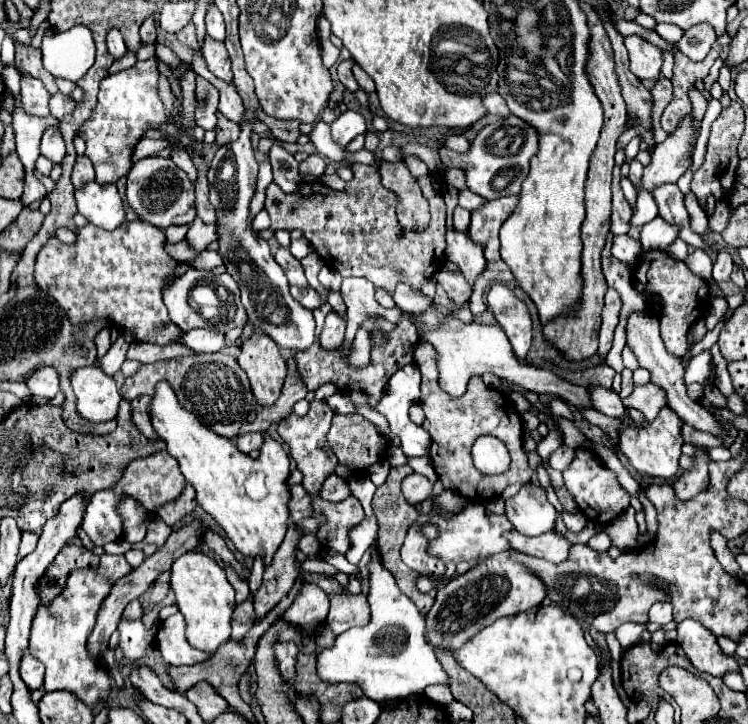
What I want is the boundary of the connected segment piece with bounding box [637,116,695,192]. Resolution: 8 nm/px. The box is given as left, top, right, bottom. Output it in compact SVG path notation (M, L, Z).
M687 116L681 120L677 132L669 134L663 144L651 152L651 164L645 166L645 172L637 184L637 192L653 192L657 184L677 182L691 164L691 144L695 142L693 118Z

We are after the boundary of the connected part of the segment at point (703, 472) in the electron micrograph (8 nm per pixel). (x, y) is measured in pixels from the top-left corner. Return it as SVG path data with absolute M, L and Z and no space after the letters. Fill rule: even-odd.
M699 452L697 456L697 464L693 466L693 470L685 472L675 484L673 484L673 490L677 494L679 500L691 500L693 496L705 492L705 488L709 486L709 472L707 472L707 452Z

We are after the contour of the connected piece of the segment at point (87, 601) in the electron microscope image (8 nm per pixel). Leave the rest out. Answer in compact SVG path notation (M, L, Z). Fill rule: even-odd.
M101 556L101 566L97 570L73 570L67 578L65 590L49 606L39 606L33 618L29 654L35 656L45 666L45 690L69 690L75 692L87 706L97 708L105 706L105 700L111 690L111 682L103 662L87 654L85 642L93 630L97 610L103 598L109 594L113 582L123 578L133 568L127 564L125 556Z

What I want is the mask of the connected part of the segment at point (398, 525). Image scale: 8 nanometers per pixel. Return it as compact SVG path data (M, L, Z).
M405 464L405 466L395 466L395 468L391 468L385 486L379 486L379 488L377 488L377 492L375 492L371 504L373 504L373 512L375 512L377 520L379 520L379 554L381 554L381 562L385 564L385 568L387 568L389 572L393 572L393 576L395 576L395 580L397 580L397 586L401 588L401 592L405 592L405 596L409 596L409 598L413 600L413 604L417 604L417 610L419 610L421 614L427 614L429 608L433 606L433 598L431 598L429 594L421 594L421 592L415 588L415 580L419 578L419 574L413 572L413 570L409 570L409 568L401 562L401 556L399 556L403 538L405 538L409 526L411 526L411 524L417 520L417 516L419 516L417 510L415 510L415 506L411 506L411 504L405 500L403 492L401 492L401 480L403 480L407 474L411 474L411 472L413 472L413 470L411 470L407 464Z

